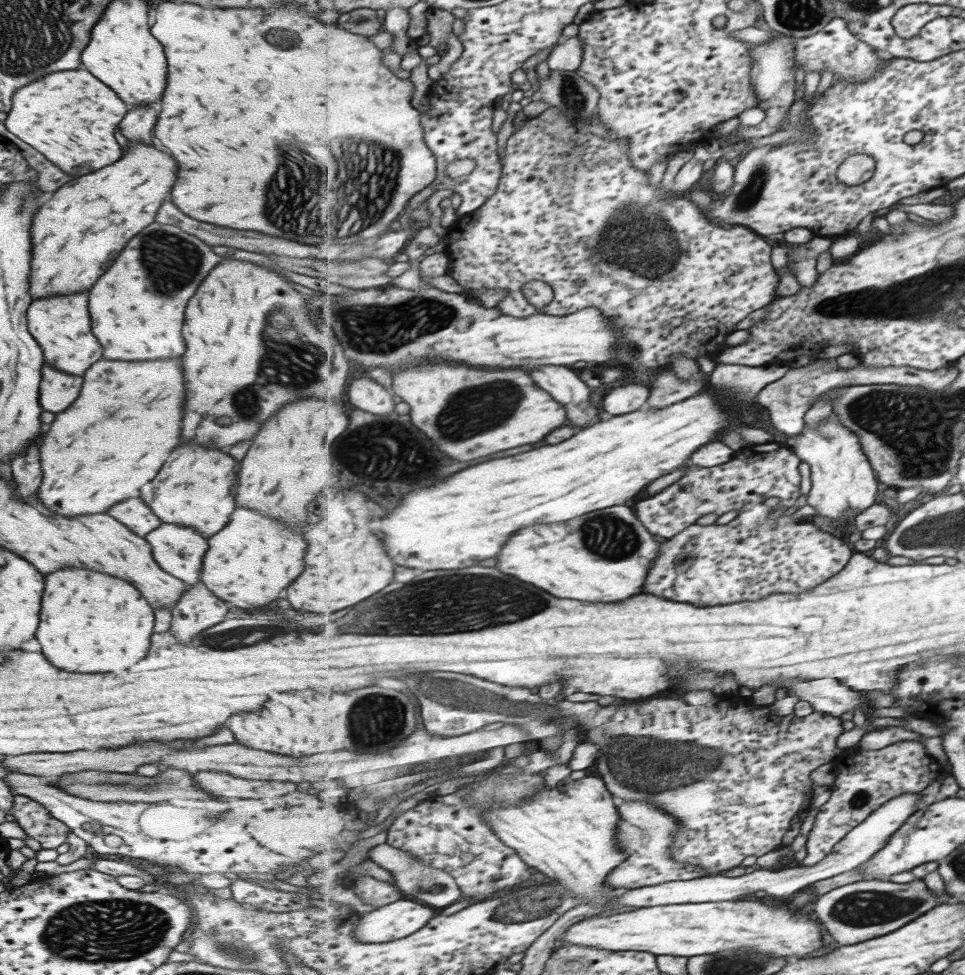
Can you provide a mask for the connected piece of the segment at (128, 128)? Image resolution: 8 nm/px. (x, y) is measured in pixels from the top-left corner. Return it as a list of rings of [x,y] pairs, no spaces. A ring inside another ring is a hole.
[[[151,106],[131,108],[119,122],[119,130],[131,142],[151,144],[151,128],[155,124],[155,116],[157,112]]]

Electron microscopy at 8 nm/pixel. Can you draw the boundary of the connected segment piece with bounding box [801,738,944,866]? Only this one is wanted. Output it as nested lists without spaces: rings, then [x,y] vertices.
[[[907,740],[882,748],[881,750],[844,750],[833,761],[836,777],[828,801],[822,805],[816,815],[812,829],[806,841],[804,866],[816,865],[829,856],[837,844],[869,815],[873,815],[883,804],[895,797],[907,793],[919,793],[925,790],[940,773],[944,772],[935,759],[925,752],[925,743],[921,740]]]

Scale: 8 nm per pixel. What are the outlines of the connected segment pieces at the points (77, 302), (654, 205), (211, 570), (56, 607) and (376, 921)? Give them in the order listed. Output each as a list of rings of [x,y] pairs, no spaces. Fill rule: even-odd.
[[[85,294],[33,299],[26,310],[26,327],[41,347],[44,362],[68,375],[82,376],[95,360],[101,358],[101,346],[89,332]]]
[[[548,107],[539,116],[527,119],[506,142],[502,156],[503,176],[496,194],[477,211],[457,217],[447,227],[445,238],[448,241],[445,251],[448,255],[449,274],[462,286],[474,290],[497,288],[506,290],[509,295],[502,300],[499,307],[515,317],[533,316],[539,312],[555,316],[565,316],[582,311],[583,308],[599,307],[605,316],[613,318],[615,326],[620,330],[620,342],[616,346],[615,364],[622,364],[623,370],[633,370],[633,378],[637,382],[650,382],[661,371],[661,367],[671,364],[673,354],[682,354],[696,360],[699,356],[714,359],[719,354],[728,352],[724,340],[731,332],[735,332],[739,323],[752,312],[765,308],[775,298],[778,284],[776,268],[772,263],[771,252],[773,246],[763,240],[749,227],[733,225],[731,228],[713,224],[706,212],[699,209],[699,205],[692,200],[675,197],[661,185],[653,185],[647,171],[634,165],[630,158],[630,146],[625,139],[612,139],[608,124],[603,122],[599,114],[590,121],[575,121],[568,114],[558,108]],[[535,280],[542,280],[551,286],[554,296],[552,301],[542,309],[537,310],[531,300],[527,300],[527,284],[535,284]]]
[[[235,508],[231,518],[224,528],[206,540],[208,547],[202,558],[199,582],[203,583],[217,598],[230,602],[242,609],[259,609],[263,604],[277,598],[279,590],[289,586],[293,578],[299,576],[303,570],[303,554],[305,554],[305,540],[301,532],[293,532],[289,526],[279,524],[277,520],[251,512],[247,508]]]
[[[65,567],[58,571],[47,573],[44,577],[44,587],[40,598],[40,613],[37,632],[34,636],[37,642],[41,644],[41,652],[43,656],[59,670],[67,670],[67,672],[87,672],[87,674],[95,674],[95,672],[113,672],[113,670],[123,670],[123,668],[131,668],[137,660],[141,660],[147,654],[149,648],[149,637],[153,634],[153,611],[143,595],[140,595],[131,583],[121,580],[117,577],[109,576],[105,573],[90,571],[88,568],[69,568]]]
[[[406,897],[383,908],[360,913],[354,937],[367,944],[400,940],[421,931],[437,914],[434,908]]]

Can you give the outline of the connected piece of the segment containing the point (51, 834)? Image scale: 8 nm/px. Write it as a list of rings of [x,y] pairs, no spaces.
[[[12,795],[10,814],[27,836],[39,842],[40,848],[49,850],[65,842],[69,829],[38,802],[26,796]]]

